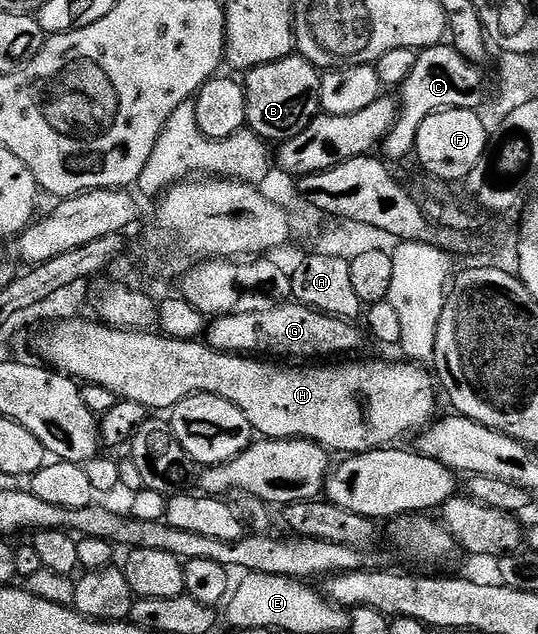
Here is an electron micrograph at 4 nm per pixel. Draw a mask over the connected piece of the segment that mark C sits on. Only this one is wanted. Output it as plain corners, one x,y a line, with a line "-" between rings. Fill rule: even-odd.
442,42
424,49
417,57
415,70
407,74
407,82
403,82
399,89
397,121
384,138
384,159
389,162
405,160
408,156
410,159
417,147
419,126
423,126
431,114
447,110
480,109
480,104
485,100
485,76
481,71
478,65
463,58
463,54
459,54
448,43

